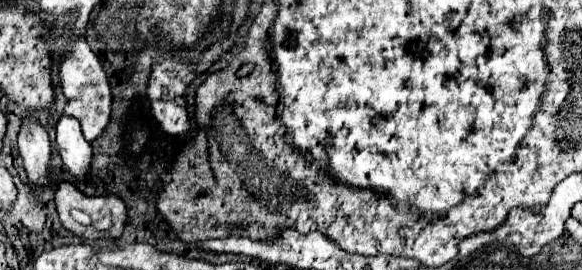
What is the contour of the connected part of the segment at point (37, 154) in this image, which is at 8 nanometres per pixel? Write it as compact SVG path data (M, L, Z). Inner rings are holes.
M25 117L21 131L17 135L19 153L23 157L23 167L35 185L47 185L47 165L51 157L51 143L47 129L35 119Z

